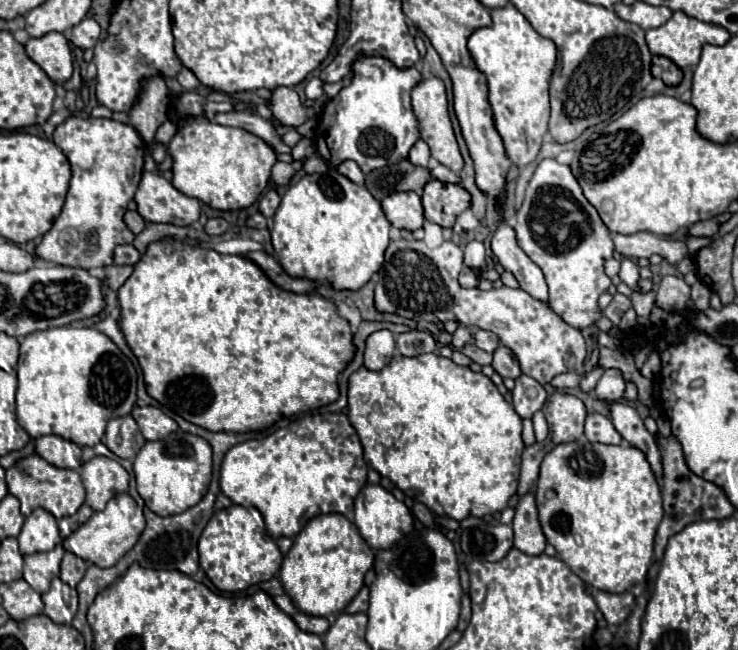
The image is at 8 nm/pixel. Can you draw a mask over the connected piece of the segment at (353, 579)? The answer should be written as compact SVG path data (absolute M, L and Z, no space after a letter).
M339 513L311 517L295 535L293 547L283 559L279 581L293 605L307 615L329 617L341 613L363 587L363 577L373 565L373 549L359 535L357 527Z

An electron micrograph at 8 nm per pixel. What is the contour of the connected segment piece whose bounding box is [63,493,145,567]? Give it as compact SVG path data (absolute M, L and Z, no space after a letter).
M121 493L115 495L103 511L95 511L93 517L85 521L85 525L79 525L69 537L65 537L63 547L97 567L113 567L137 543L143 529L145 529L143 509L135 503L135 499L129 493Z

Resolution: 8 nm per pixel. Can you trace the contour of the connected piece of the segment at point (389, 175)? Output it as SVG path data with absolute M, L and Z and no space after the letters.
M401 159L397 165L387 165L365 175L365 185L369 193L377 201L381 201L395 191L415 191L417 195L421 195L429 179L431 171L427 167L417 167L409 159Z

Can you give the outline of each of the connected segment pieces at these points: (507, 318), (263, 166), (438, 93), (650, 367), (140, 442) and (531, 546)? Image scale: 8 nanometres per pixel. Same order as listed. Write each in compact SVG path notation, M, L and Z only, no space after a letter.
M391 241L385 251L385 263L379 269L379 281L375 287L375 305L379 311L397 313L415 321L449 321L457 319L467 327L479 327L493 331L501 345L509 347L521 371L541 385L549 383L555 375L567 371L579 371L585 363L585 339L579 329L567 325L549 305L533 299L523 289L463 289L457 283L457 275L463 269L463 251L453 241L445 241L435 249L429 249L423 241Z
M189 121L179 127L167 145L173 159L173 187L219 211L243 209L257 201L267 187L271 167L277 161L275 151L245 129L225 127L211 121Z
M429 77L423 79L411 93L413 99L413 112L417 115L419 121L419 131L421 131L421 139L429 145L431 155L445 167L449 167L451 171L459 173L463 169L463 157L459 153L459 145L453 133L453 125L449 119L449 111L447 111L447 95L445 95L445 85L441 79L437 77Z
M653 350L650 354L647 361L640 370L641 374L644 377L652 378L654 374L658 373L661 369L661 359L656 350Z
M131 415L125 417L115 417L107 423L105 439L103 443L123 459L131 459L139 453L139 449L145 445L145 437L141 435L137 423L133 421Z
M529 491L523 495L515 507L513 517L513 545L527 555L539 555L545 549L545 535L541 531L535 507L535 493Z

